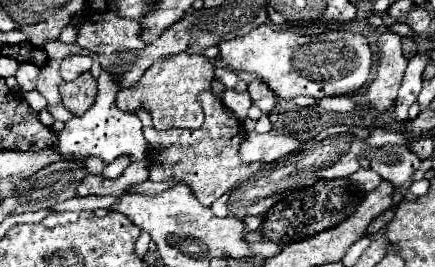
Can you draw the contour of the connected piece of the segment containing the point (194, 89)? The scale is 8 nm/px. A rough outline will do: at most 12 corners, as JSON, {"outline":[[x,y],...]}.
{"outline":[[176,54],[146,70],[116,106],[150,108],[156,130],[196,130],[214,64]]}

